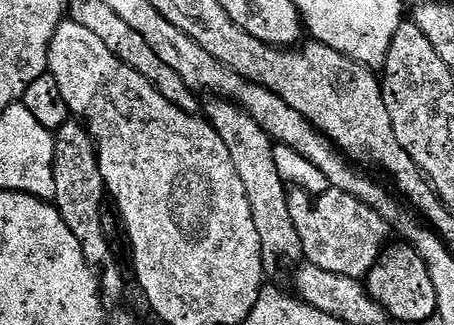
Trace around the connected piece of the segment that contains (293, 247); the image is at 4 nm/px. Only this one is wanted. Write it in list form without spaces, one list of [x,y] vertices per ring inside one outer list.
[[[213,99],[210,102],[206,107],[204,104],[204,116],[230,152],[235,171],[247,193],[255,231],[259,234],[261,254],[264,255],[264,267],[266,272],[273,273],[285,255],[301,253],[301,240],[290,215],[288,192],[275,167],[274,142],[240,105],[224,99]]]

